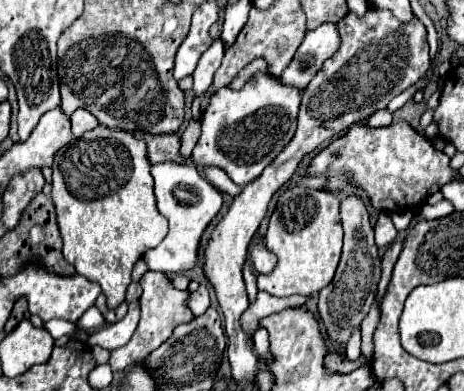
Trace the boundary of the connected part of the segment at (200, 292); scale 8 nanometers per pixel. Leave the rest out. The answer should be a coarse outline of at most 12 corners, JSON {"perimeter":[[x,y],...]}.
{"perimeter":[[201,285],[189,297],[195,315],[203,315],[211,307],[209,289]]}

